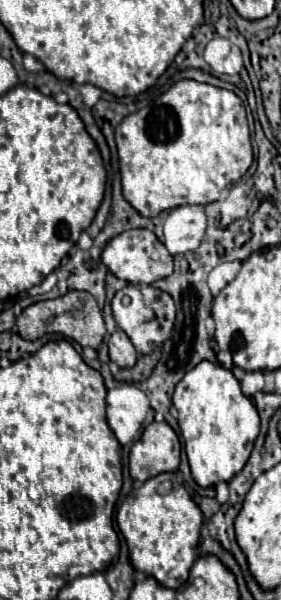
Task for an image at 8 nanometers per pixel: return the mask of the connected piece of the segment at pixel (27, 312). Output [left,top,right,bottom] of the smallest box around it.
[16,291,106,349]

